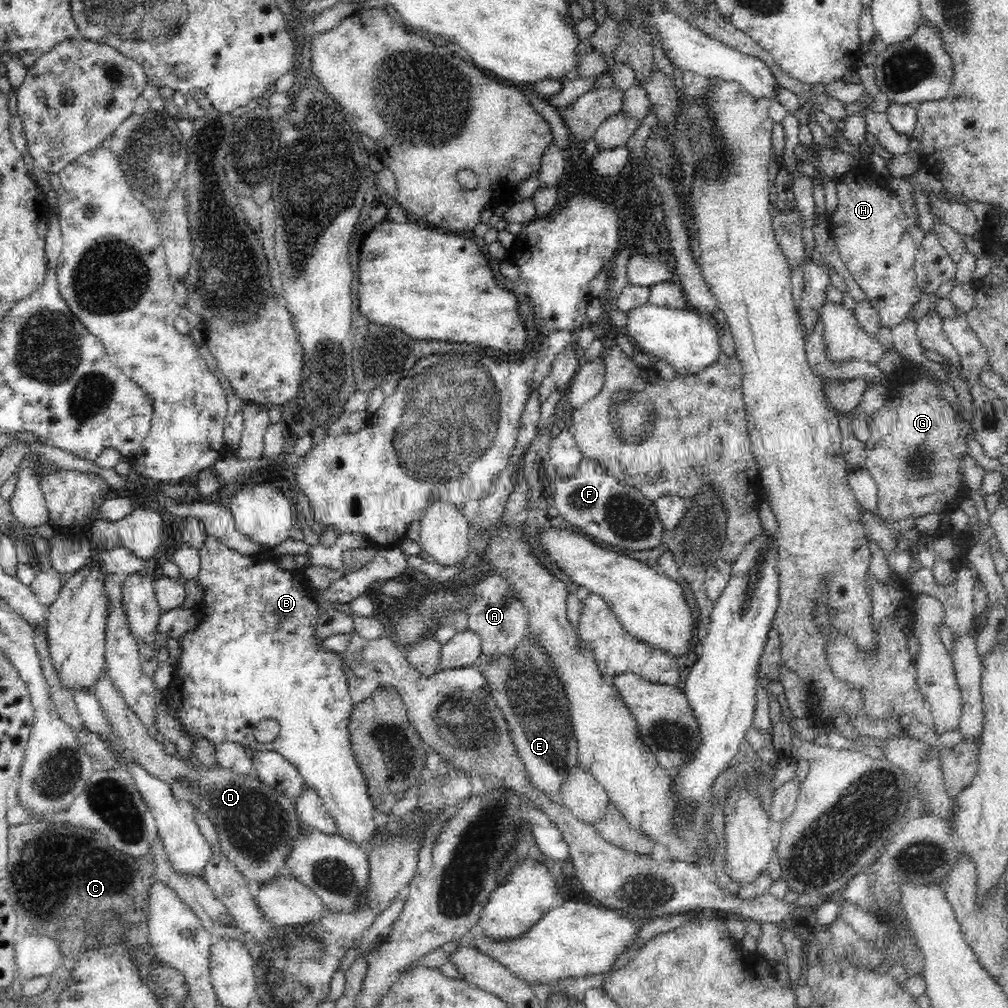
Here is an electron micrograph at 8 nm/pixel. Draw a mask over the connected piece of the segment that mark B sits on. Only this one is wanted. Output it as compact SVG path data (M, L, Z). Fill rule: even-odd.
M207 536L205 543L198 551L201 567L197 574L197 581L200 585L200 590L204 593L204 597L196 607L198 612L202 614L202 618L194 630L178 638L180 646L182 646L182 654L178 658L178 664L175 665L174 682L169 687L169 708L177 710L175 714L178 717L178 721L180 721L180 725L182 725L182 731L191 740L194 738L205 738L212 745L229 740L240 744L246 751L271 750L272 752L277 752L298 768L308 787L316 790L316 793L323 801L326 814L336 821L335 834L340 835L342 838L349 838L354 844L367 848L367 844L372 844L376 840L374 836L376 836L376 827L378 826L376 826L373 819L373 811L376 809L374 808L374 801L370 797L362 769L358 766L351 749L349 722L354 704L350 698L348 676L346 676L343 660L341 660L339 654L324 649L322 647L323 638L316 635L317 620L322 616L323 612L320 612L320 608L318 607L319 602L312 597L312 593L308 589L309 581L304 579L304 574L300 570L284 570L278 566L274 568L254 568L256 564L260 564L260 558L264 557L261 557L261 555L246 556L240 554L226 546L224 542L216 537ZM265 719L277 720L280 723L280 733L276 736L275 740L260 743L254 737L254 728L258 726L261 720Z

